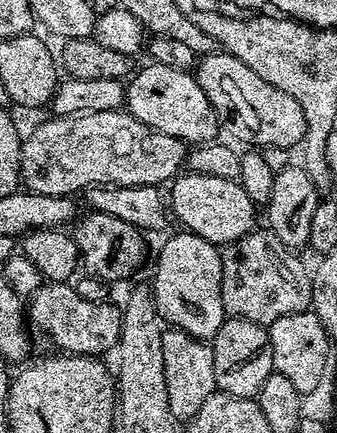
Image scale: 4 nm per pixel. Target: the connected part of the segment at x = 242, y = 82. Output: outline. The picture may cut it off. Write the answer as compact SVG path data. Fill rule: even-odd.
M218 50L200 57L195 68L199 86L211 102L220 127L234 136L232 139L246 140L249 146L279 146L292 149L300 145L305 136L305 119L299 102L283 90L275 90L271 82L263 82L251 66L247 66L230 52Z

